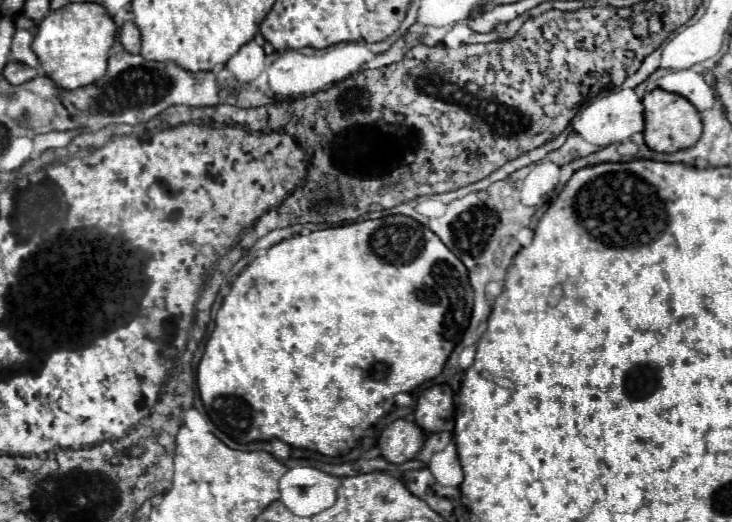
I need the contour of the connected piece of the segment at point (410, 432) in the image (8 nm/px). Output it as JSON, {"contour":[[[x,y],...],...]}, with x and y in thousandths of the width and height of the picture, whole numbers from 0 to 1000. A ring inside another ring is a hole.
{"contour":[[[541,805],[516,835],[516,858],[525,881],[536,889],[552,889],[571,870],[579,851],[579,828],[566,808]]]}

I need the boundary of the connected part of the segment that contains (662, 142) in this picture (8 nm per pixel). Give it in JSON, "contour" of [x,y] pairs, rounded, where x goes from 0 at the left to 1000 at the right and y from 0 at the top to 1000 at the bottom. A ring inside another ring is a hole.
{"contour":[[[896,169],[880,184],[877,199],[880,199],[880,234],[883,234],[880,268],[888,287],[926,291],[926,287],[943,284],[956,264],[956,253],[959,253],[956,218],[932,184],[923,184],[918,176],[907,176],[904,169]]]}

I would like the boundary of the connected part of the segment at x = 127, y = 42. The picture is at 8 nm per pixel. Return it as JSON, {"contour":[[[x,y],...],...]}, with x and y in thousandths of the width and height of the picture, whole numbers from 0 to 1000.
{"contour":[[[169,42],[164,54],[164,80],[172,100],[189,103],[191,100],[191,57],[186,54],[183,42]]]}

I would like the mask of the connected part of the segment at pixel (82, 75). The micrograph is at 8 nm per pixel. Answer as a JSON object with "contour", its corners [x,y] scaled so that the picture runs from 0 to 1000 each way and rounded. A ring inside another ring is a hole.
{"contour":[[[93,4],[71,19],[55,46],[46,69],[44,96],[49,100],[60,138],[85,169],[104,172],[128,161],[145,138],[148,100],[158,73],[158,46],[139,8],[131,4]]]}

